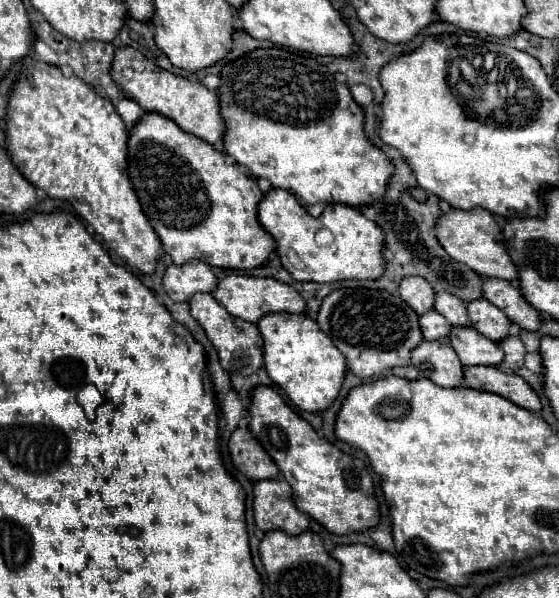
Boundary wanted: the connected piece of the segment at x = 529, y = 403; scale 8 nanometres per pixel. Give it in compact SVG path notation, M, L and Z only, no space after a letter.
M467 366L463 370L463 384L475 390L499 394L531 412L539 412L541 408L539 398L521 376L501 372L495 366Z

